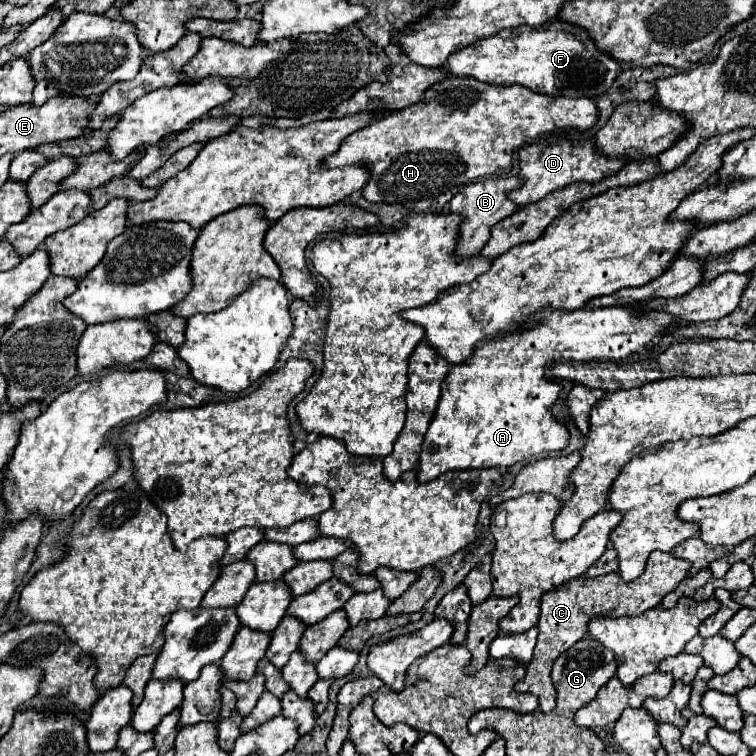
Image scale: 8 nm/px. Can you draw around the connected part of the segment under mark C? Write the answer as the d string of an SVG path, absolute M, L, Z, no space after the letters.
M652 552L646 564L646 570L640 578L634 582L624 582L616 574L606 574L598 578L576 578L568 584L548 592L540 600L540 620L538 620L538 642L534 648L534 658L526 666L526 676L514 686L514 692L530 692L536 694L540 700L542 712L552 712L556 708L556 690L550 680L550 670L554 660L568 648L572 648L584 634L590 618L596 616L608 616L608 618L620 618L620 616L636 616L644 614L650 608L656 608L662 598L676 590L680 580L686 578L688 564L684 560L668 554L668 552Z

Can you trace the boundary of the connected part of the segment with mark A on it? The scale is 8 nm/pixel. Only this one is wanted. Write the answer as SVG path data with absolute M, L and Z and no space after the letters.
M614 306L614 308L596 308L596 310L574 310L574 312L544 312L544 316L536 316L540 320L540 324L536 324L534 328L530 328L528 332L520 332L520 334L512 334L512 336L504 336L504 340L488 340L488 344L480 344L480 352L476 352L476 356L472 356L472 360L468 360L468 364L460 364L460 368L452 368L444 382L442 382L442 396L440 396L440 402L438 402L438 408L436 408L436 414L430 422L430 428L426 432L426 438L422 442L422 452L420 452L420 462L418 462L418 482L420 484L426 484L430 480L436 480L440 474L448 472L448 470L480 470L480 468L500 468L500 470L506 470L510 466L514 466L516 462L522 462L522 460L528 460L532 456L540 456L544 452L560 452L568 446L568 430L564 424L560 424L554 416L552 416L552 408L558 400L558 394L560 394L560 386L552 380L552 376L548 376L548 368L554 364L554 358L574 358L574 360L592 360L594 356L604 356L604 360L624 360L628 358L630 354L646 354L648 348L656 346L660 342L660 334L670 326L674 324L676 320L668 314L656 314L656 312L644 312L642 316L638 312L634 312L632 308L620 308L620 306Z

